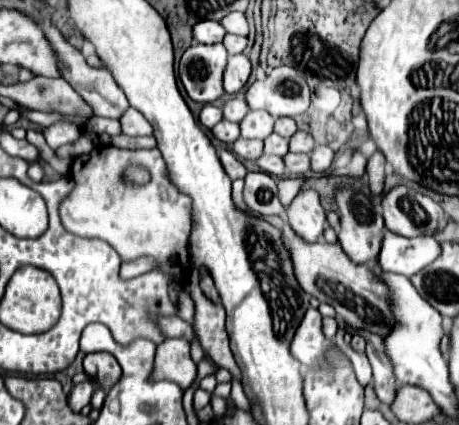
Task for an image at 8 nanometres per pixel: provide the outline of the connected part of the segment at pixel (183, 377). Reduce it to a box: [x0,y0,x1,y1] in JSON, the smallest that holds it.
[153,339,197,391]

